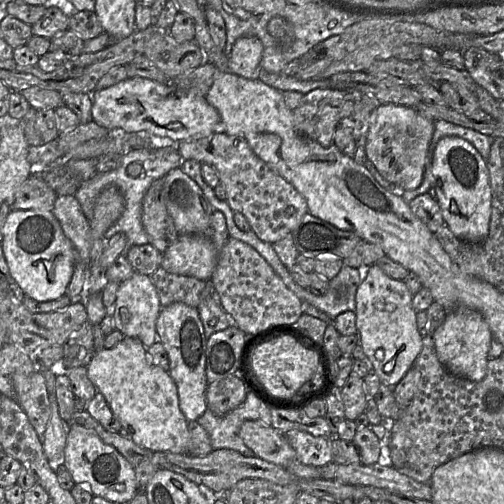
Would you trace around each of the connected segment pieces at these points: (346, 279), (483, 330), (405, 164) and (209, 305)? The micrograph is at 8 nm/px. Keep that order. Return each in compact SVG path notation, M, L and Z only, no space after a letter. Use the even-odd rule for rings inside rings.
M342 265L340 272L329 281L324 295L314 295L308 289L299 286L289 276L286 286L301 300L306 301L326 313L331 319L345 311L355 311L356 292L369 266L352 268Z
M469 308L448 311L444 323L433 333L432 338L439 361L451 374L473 382L485 378L493 335L481 313Z
M382 104L370 115L365 153L380 175L388 182L414 190L423 181L425 161L434 133L434 121L423 117L413 107Z
M208 283L203 291L197 310L207 339L215 332L235 326L235 321L224 310L219 295L211 283Z

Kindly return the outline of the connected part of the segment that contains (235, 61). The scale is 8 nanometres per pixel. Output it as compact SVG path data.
M254 36L238 38L227 57L230 73L252 80L257 79L263 56L263 45Z

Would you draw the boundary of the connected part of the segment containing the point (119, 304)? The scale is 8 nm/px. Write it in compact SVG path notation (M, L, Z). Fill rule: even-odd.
M138 272L120 283L114 305L115 327L126 337L138 338L146 348L158 341L156 321L162 309L160 299L150 277Z

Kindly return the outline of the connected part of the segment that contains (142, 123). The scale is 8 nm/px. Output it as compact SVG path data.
M135 77L95 90L91 98L93 122L107 130L119 128L126 133L167 137L177 142L223 133L225 129L217 110L196 88L180 91L173 86Z

